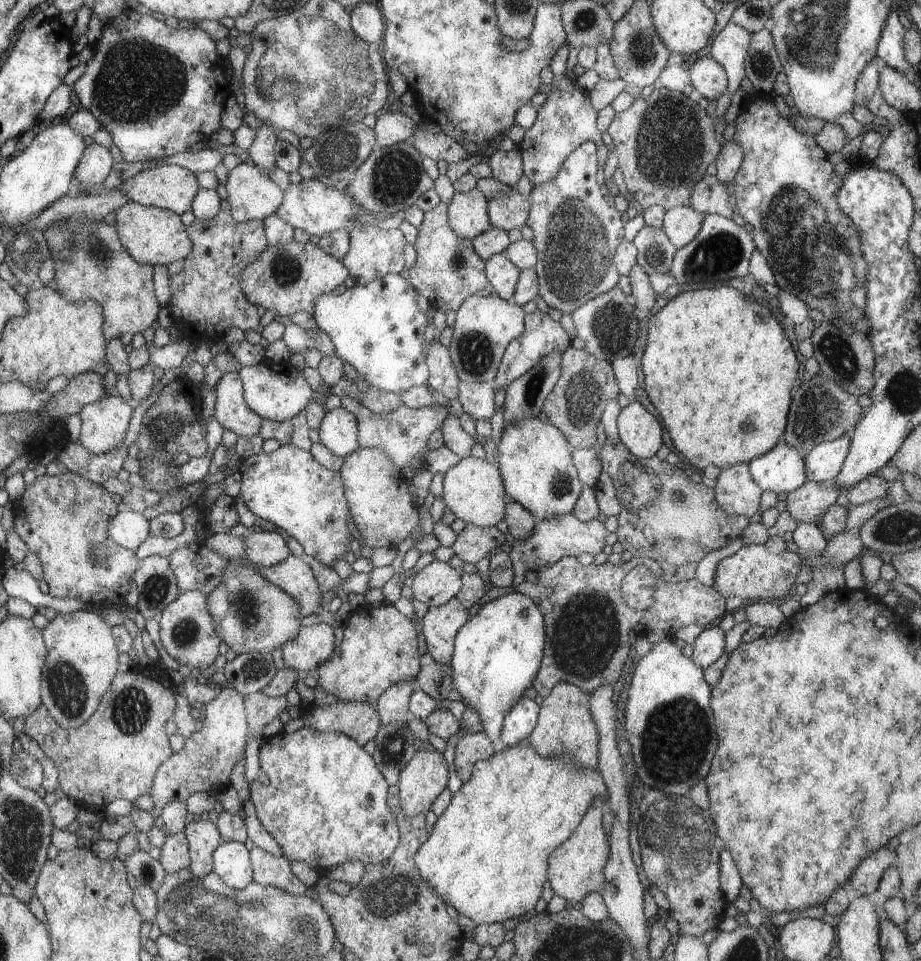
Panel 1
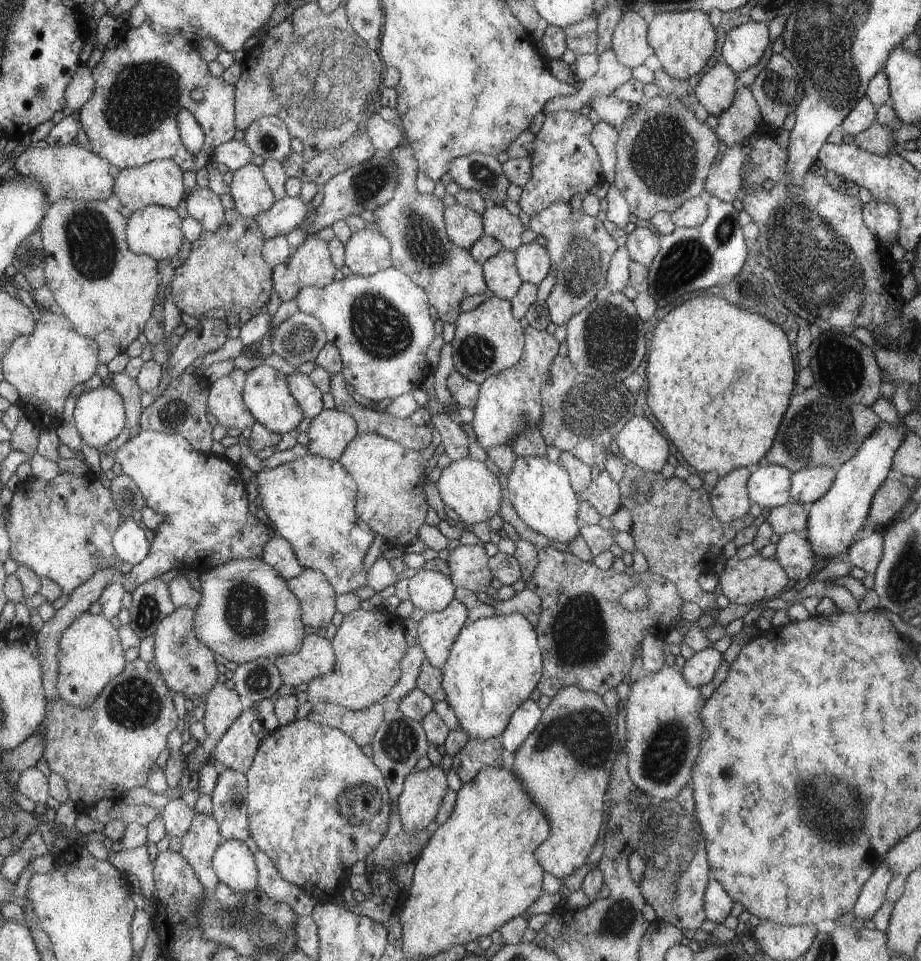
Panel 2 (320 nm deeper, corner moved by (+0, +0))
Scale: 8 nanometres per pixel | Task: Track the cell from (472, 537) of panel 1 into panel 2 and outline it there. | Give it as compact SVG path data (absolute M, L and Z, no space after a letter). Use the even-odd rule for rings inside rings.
M483 544L459 545L449 551L446 558L451 581L456 589L466 589L476 594L486 592L493 575L487 568L489 556Z

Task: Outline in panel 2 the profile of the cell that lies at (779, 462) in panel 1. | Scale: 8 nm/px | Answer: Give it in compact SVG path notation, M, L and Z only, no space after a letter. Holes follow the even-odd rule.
M768 465L756 469L748 479L747 493L751 504L758 504L762 509L779 507L790 502L791 472L782 466Z

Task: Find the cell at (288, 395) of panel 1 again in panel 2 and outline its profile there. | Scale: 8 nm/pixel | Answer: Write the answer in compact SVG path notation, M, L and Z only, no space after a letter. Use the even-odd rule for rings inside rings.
M262 364L247 372L243 400L254 414L255 419L276 434L283 435L294 431L302 420L302 406L292 396L291 389L288 388L287 376L271 366Z

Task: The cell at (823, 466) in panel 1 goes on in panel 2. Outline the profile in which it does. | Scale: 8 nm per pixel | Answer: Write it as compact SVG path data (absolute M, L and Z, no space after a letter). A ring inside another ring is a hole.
M810 467L792 473L790 502L810 506L830 490L834 477L835 470L828 467Z

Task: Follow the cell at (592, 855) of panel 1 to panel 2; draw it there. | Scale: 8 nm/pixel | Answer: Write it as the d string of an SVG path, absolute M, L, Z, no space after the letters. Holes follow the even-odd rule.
M576 685L564 687L543 710L540 724L515 752L511 771L519 777L523 789L543 809L551 823L550 836L535 850L536 860L546 872L564 879L586 863L586 857L596 844L604 816L604 793L610 770L621 743L616 730L616 717L610 713L602 697Z

